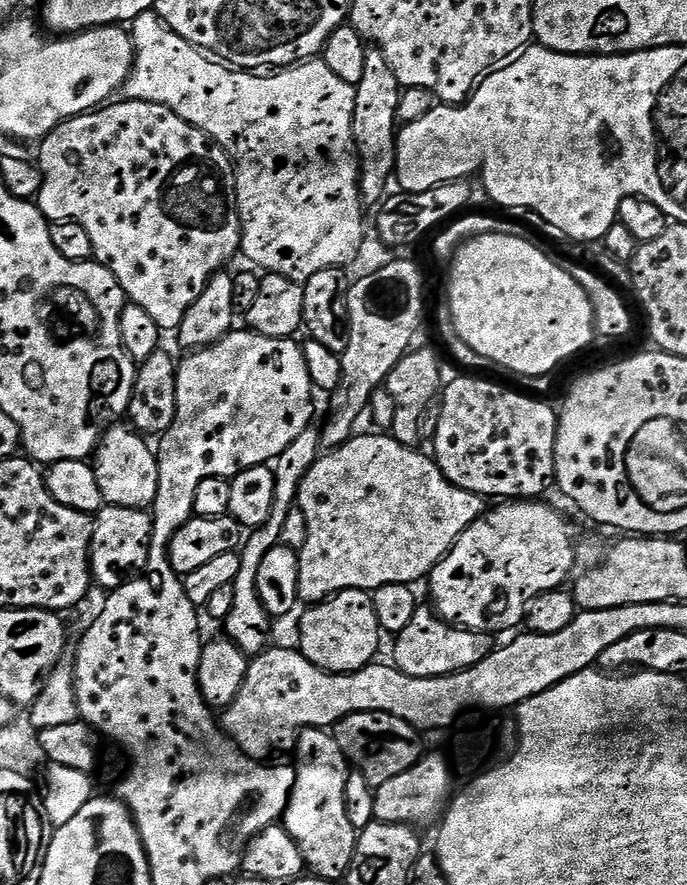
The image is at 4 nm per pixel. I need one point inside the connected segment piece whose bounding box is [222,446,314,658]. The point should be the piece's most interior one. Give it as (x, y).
(248, 625)

